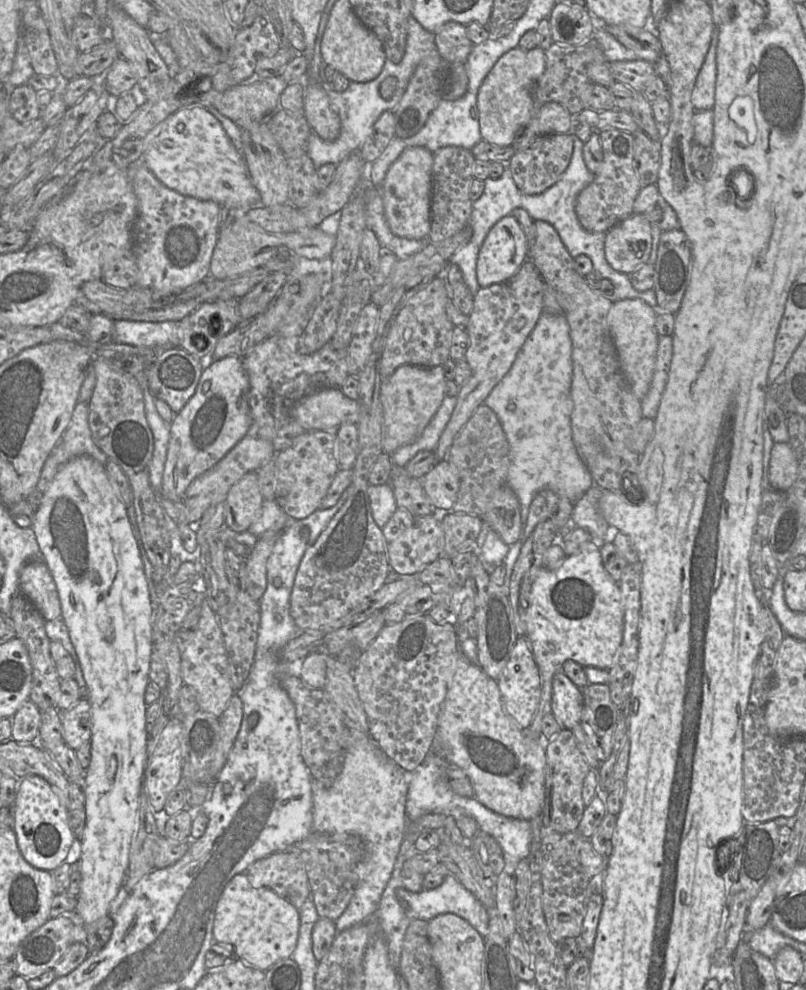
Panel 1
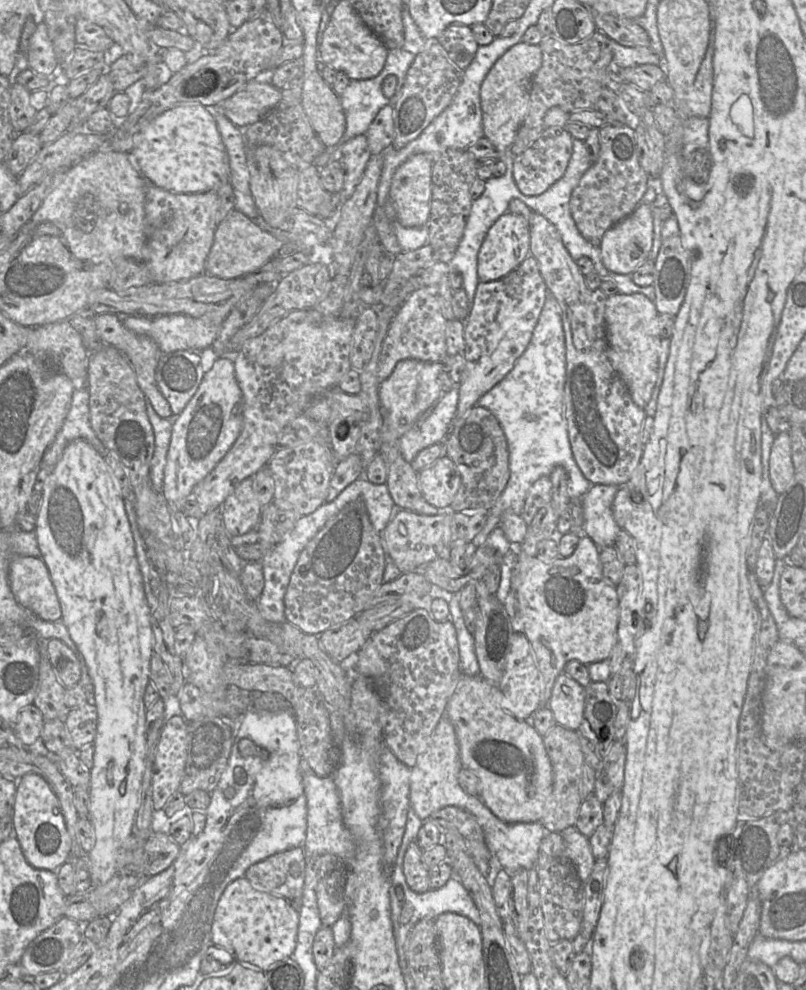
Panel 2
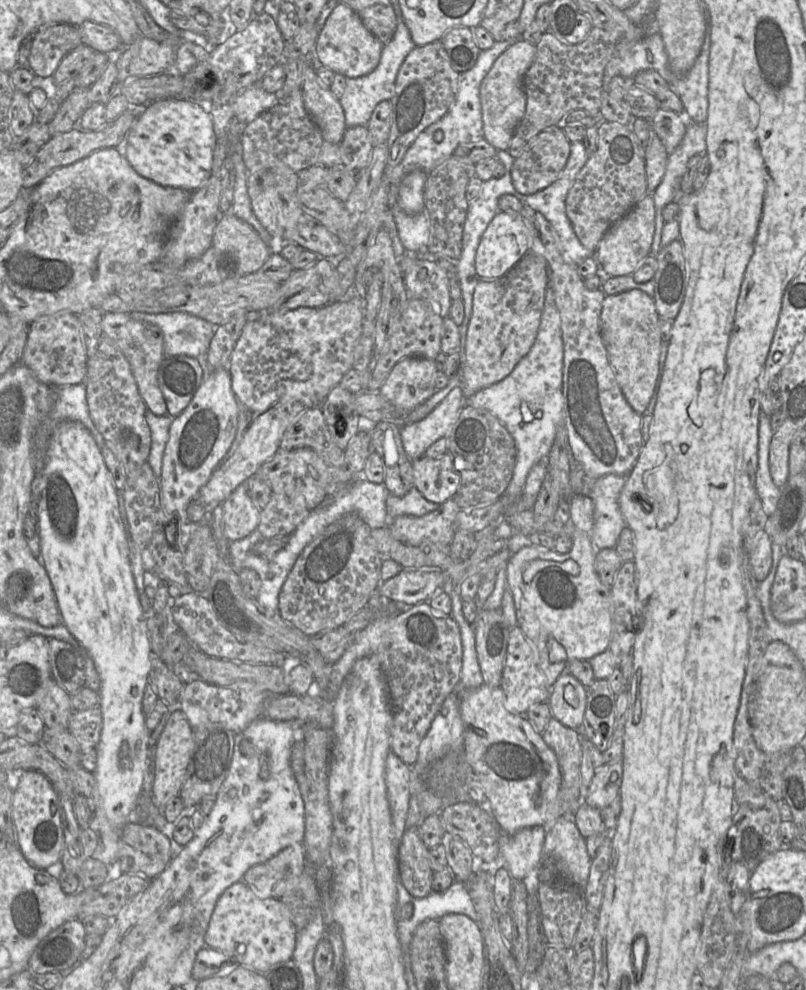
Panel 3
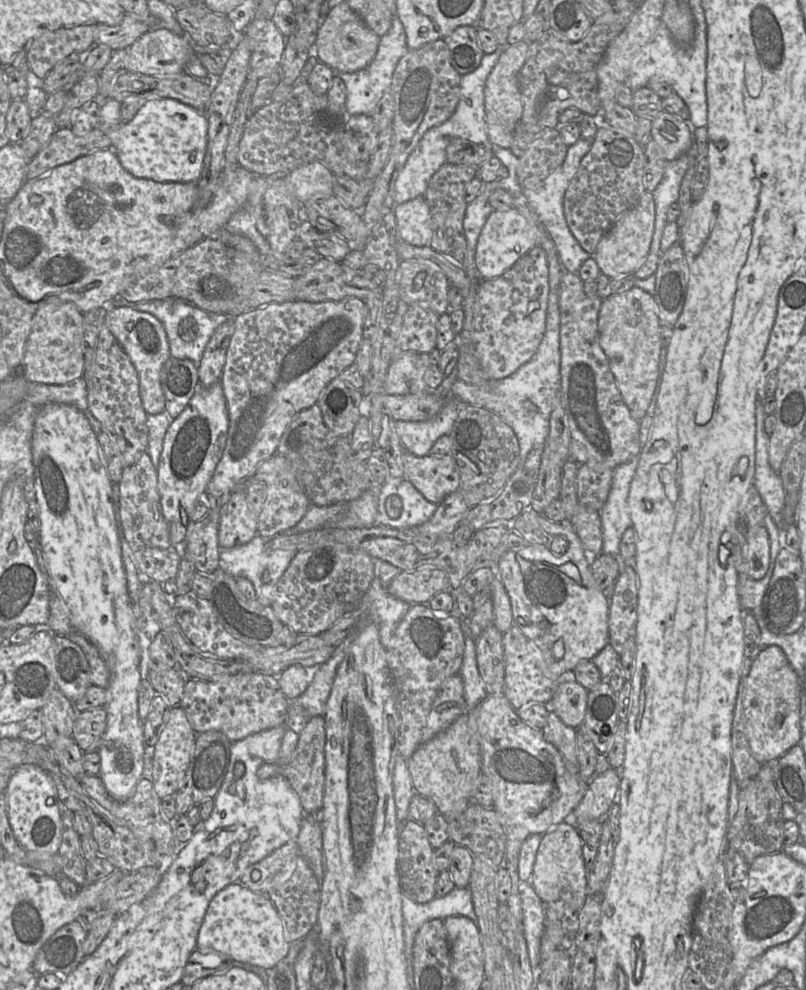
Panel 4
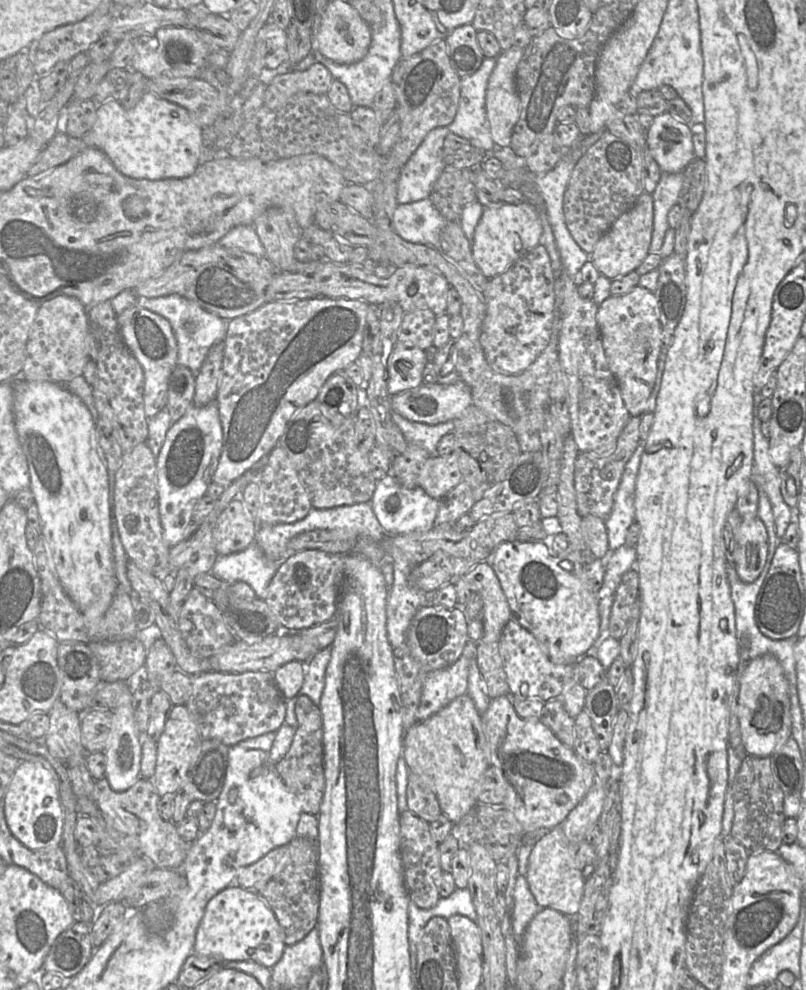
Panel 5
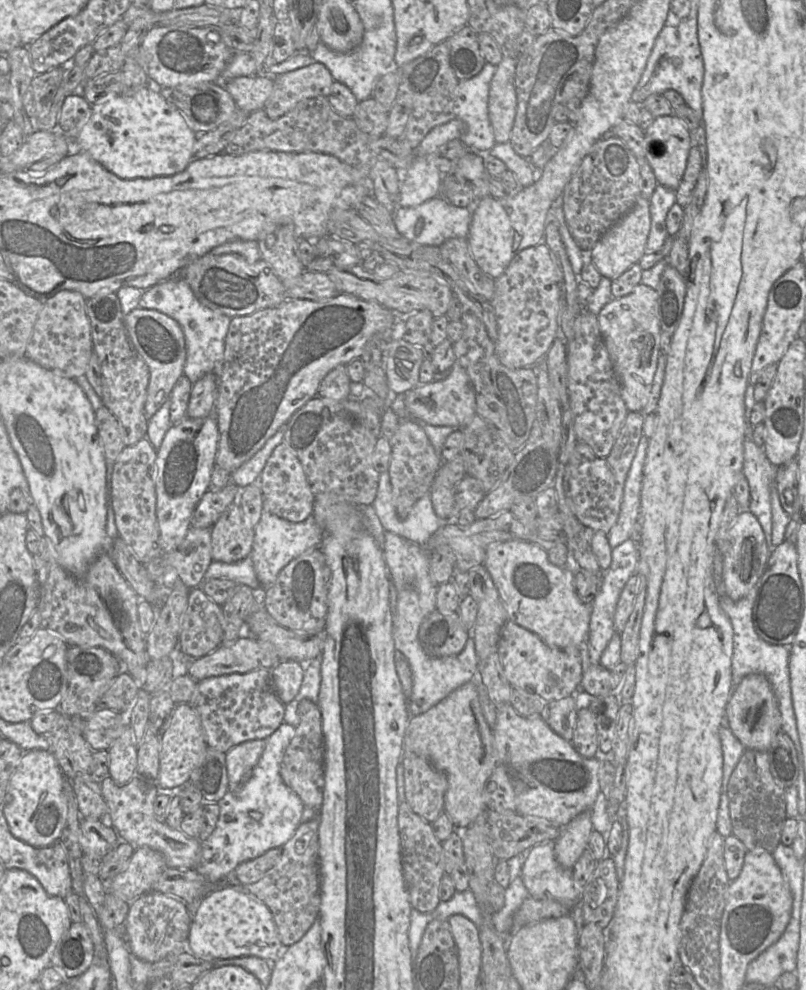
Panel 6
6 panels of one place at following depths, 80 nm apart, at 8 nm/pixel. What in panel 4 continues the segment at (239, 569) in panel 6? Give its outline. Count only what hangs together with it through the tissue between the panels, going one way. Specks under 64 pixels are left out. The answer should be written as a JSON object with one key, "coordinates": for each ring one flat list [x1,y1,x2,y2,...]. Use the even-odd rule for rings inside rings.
{"coordinates":[[256,535,247,544,221,549,218,568,235,578,247,578,254,586,255,599,263,605,270,606,274,598,274,589,277,582,297,553,298,551,292,550,273,550,268,546,267,539]]}

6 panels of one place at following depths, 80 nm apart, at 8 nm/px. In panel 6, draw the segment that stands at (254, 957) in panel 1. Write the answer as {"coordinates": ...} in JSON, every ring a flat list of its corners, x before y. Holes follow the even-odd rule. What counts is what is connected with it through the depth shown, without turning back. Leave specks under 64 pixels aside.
{"coordinates":[[240,884,220,886,198,901,194,908,189,933,190,953,205,961,255,956,274,963,285,946,280,942,278,930,269,908]]}

